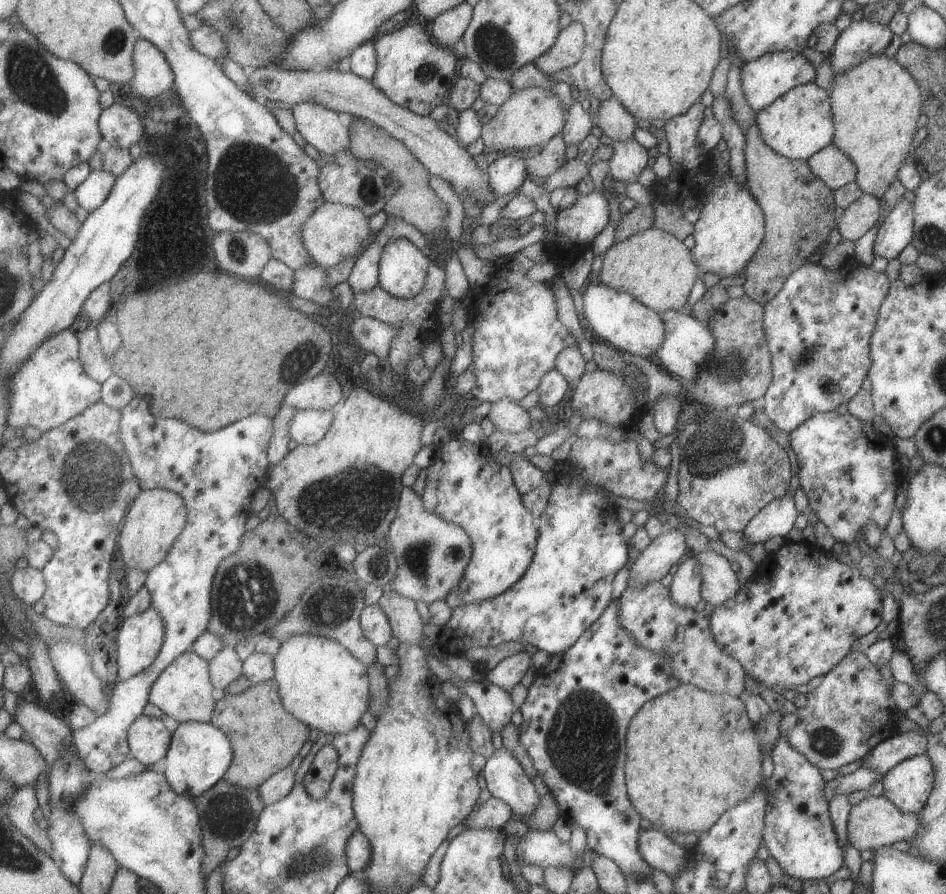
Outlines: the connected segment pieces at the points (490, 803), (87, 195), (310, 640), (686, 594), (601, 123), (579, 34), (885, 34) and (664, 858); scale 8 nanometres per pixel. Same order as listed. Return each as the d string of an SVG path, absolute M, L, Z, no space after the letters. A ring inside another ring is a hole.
M492 796L473 812L472 816L464 822L464 826L466 829L476 828L476 830L504 829L506 824L514 818L517 818L514 808L505 800Z
M103 168L92 172L90 178L74 193L79 204L91 212L102 208L108 202L118 182L119 176Z
M296 634L283 642L276 658L276 679L286 708L322 733L343 735L356 730L372 704L371 673L344 644L317 634Z
M696 559L682 562L669 588L674 602L683 607L695 607L702 600L701 584L702 575Z
M615 96L601 102L595 122L603 134L610 136L613 141L620 142L634 139L634 130L640 124Z
M573 21L563 29L558 44L548 54L539 58L535 65L549 75L575 67L582 62L587 51L587 28L581 22Z
M854 20L839 37L828 56L834 74L846 72L858 66L870 56L878 56L885 52L893 38L888 25L880 26L868 20Z
M656 828L641 832L639 850L652 868L661 870L668 876L676 876L686 866L688 850Z

